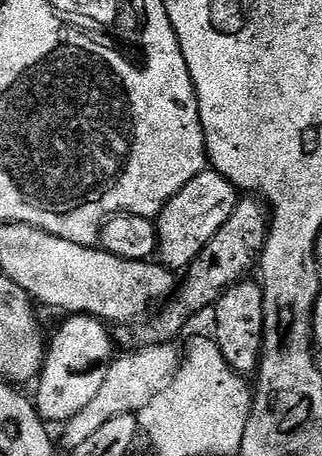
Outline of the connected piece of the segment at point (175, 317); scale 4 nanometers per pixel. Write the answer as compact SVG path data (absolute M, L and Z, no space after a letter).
M240 197L237 208L233 208L233 216L229 216L229 220L225 220L225 224L217 228L217 236L213 236L213 240L209 240L209 244L201 248L197 260L193 260L187 267L177 293L166 303L168 306L148 326L140 328L138 341L143 344L174 343L175 337L186 328L187 318L202 310L210 311L228 288L244 281L250 275L247 273L256 269L270 231L271 216L268 207L258 197Z

